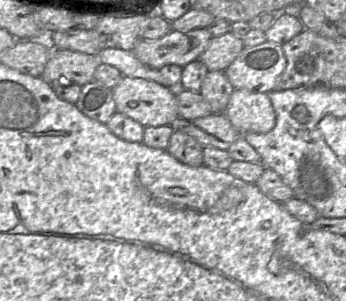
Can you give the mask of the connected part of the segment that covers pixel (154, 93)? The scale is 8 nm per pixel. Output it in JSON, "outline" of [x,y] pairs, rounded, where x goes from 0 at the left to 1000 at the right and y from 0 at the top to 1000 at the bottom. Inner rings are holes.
{"outline":[[[353,256],[327,292],[335,372],[413,422],[491,419],[514,392],[506,302],[445,269]]]}

